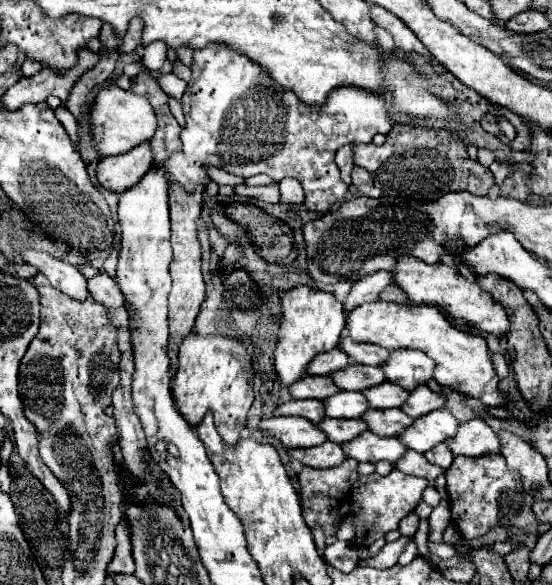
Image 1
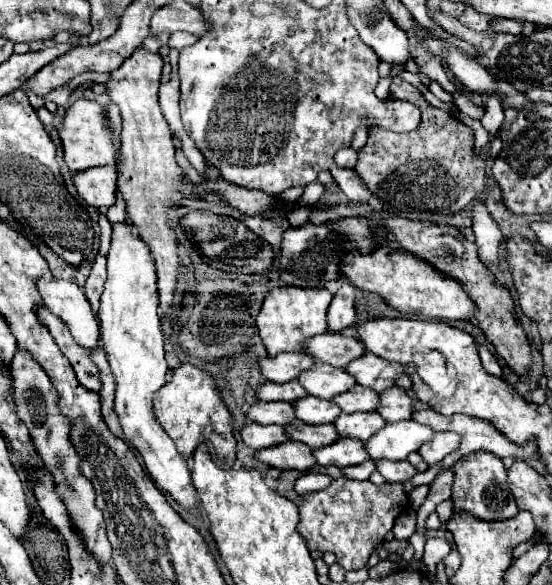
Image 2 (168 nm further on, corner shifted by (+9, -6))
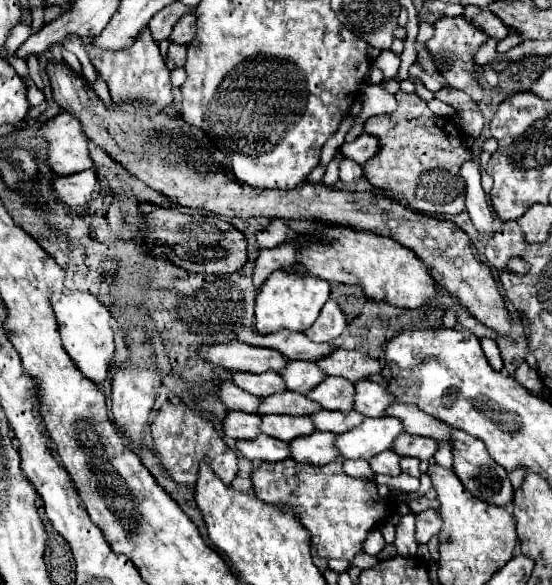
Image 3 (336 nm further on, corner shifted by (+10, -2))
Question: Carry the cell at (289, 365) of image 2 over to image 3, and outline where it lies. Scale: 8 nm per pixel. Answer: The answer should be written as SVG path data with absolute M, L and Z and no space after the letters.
M230 342L230 344L216 344L206 348L202 356L218 366L224 366L234 372L252 372L252 374L262 374L268 370L282 372L286 364L290 362L282 352L272 350L272 348L260 348L260 346L250 346L246 342Z

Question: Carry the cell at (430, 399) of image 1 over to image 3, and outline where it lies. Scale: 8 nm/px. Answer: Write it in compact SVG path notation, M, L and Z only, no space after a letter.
M362 380L356 384L356 398L354 398L354 410L362 412L364 416L386 416L386 408L394 402L396 398L386 390L384 384L372 382L372 380Z

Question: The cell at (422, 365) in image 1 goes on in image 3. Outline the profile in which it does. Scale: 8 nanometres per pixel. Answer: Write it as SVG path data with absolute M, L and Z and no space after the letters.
M344 348L332 352L326 360L318 360L318 366L330 376L342 376L354 384L360 380L368 380L370 374L378 374L382 370L378 360L372 360L358 350Z

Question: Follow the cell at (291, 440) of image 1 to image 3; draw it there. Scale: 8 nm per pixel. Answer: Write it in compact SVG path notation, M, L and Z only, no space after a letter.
M230 410L224 418L224 434L236 440L254 440L262 434L260 422L262 416L250 416L246 412Z

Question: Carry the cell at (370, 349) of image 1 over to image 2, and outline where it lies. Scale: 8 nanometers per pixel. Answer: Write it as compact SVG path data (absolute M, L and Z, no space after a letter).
M319 334L307 340L307 354L325 364L345 368L351 360L363 356L363 346L355 338L343 334Z

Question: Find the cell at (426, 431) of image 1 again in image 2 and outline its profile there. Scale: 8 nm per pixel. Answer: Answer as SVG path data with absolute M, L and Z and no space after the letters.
M403 420L395 424L385 424L371 440L365 442L371 460L405 460L411 452L417 452L421 444L431 440L435 432L415 420Z

